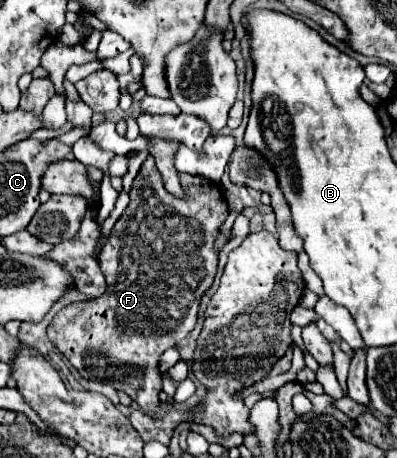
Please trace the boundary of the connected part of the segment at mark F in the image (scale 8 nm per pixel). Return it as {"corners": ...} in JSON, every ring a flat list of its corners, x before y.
{"corners":[[146,157,132,183,130,203,118,217,108,241,100,251,100,269,108,283,106,293,98,299,70,303,68,307,60,309,48,325,50,341,58,347,60,353,66,355,70,365,82,377,100,383,112,383,116,389,128,393,128,397,134,399,146,415,158,415,162,405,158,399,158,393,162,391,162,373,158,371,162,353,182,341,198,321,200,299,212,287,218,267,214,239,220,231,220,225,228,217,224,193,220,193,216,183,186,173,180,173,180,183,184,197,168,195,154,157]]}

